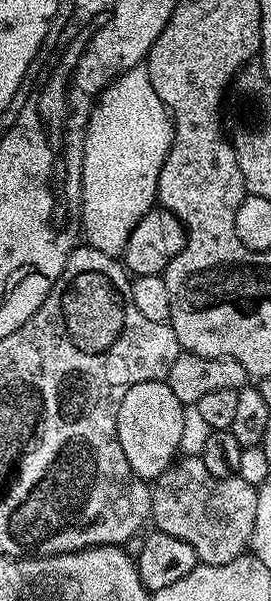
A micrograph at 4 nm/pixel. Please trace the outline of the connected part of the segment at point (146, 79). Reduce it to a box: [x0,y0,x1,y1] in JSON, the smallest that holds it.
[80,65,172,255]

